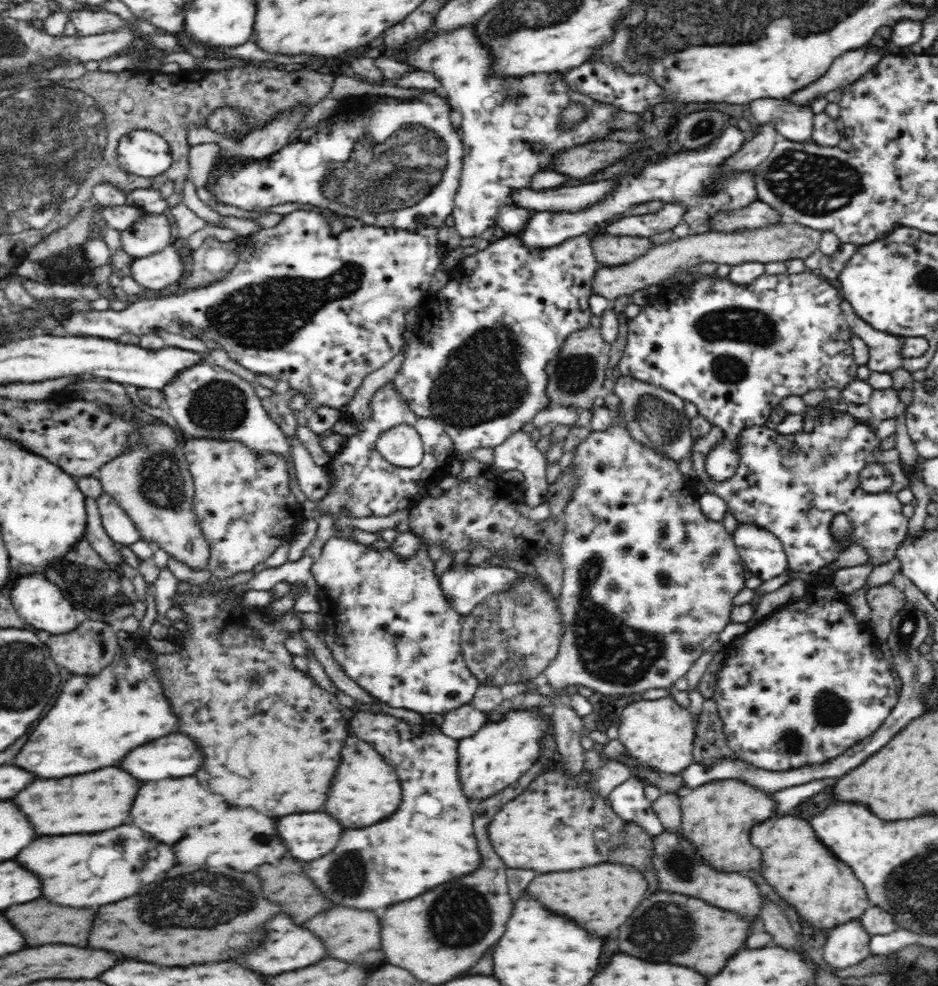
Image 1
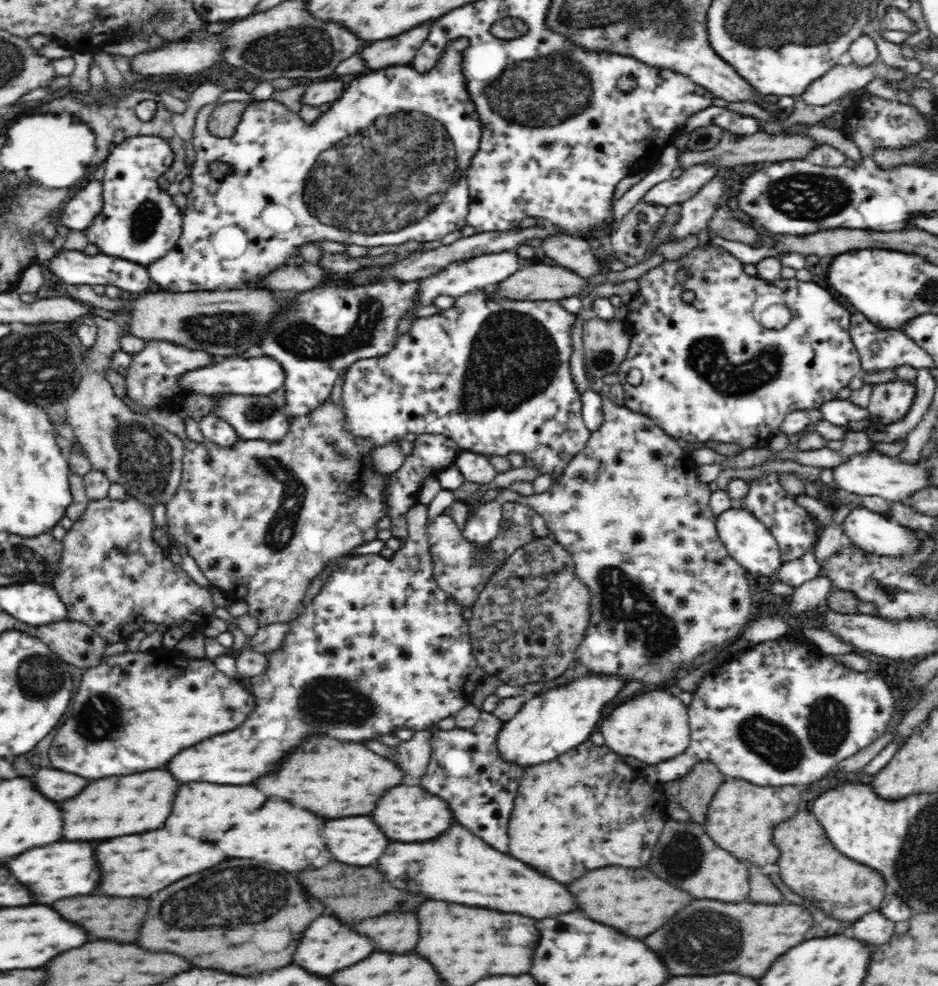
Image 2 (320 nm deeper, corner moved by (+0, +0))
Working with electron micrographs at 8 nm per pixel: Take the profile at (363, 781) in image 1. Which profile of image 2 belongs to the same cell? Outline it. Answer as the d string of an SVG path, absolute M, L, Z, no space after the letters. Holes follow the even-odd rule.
M414 782L396 785L396 788L392 788L384 798L380 798L372 818L388 838L412 843L414 838L434 838L434 834L438 834L442 826L448 830L454 823L458 823L445 799L424 791Z

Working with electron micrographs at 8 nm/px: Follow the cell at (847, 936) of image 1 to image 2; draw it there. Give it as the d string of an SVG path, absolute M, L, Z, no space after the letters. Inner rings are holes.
M880 910L862 916L853 926L850 935L874 947L887 943L895 934L895 922L888 920Z

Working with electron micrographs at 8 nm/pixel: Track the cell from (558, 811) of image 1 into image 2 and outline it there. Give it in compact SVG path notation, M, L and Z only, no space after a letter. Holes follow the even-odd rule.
M591 740L583 742L574 749L566 751L554 760L542 764L528 766L524 769L521 783L518 785L518 792L514 799L514 806L510 815L510 826L507 826L510 836L510 854L530 866L534 866L538 872L542 872L548 878L554 878L558 882L570 882L570 878L580 878L588 870L596 870L602 866L626 866L626 868L640 868L650 862L650 854L654 852L655 844L658 844L659 834L662 832L666 814L666 806L662 804L662 798L658 796L658 786L650 786L645 777L638 777L634 768L624 762L622 756L614 754L608 745L596 746Z

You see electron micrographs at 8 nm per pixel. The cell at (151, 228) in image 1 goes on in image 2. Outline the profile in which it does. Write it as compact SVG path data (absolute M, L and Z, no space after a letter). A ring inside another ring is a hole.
M156 135L135 136L117 144L105 160L105 175L102 177L102 210L90 226L84 230L88 243L96 245L100 253L129 260L141 265L162 258L178 242L183 231L183 211L174 204L172 196L158 185L158 178L168 172L174 160L170 142Z

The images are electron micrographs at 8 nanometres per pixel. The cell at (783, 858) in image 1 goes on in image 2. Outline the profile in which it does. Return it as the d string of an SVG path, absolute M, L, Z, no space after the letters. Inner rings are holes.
M802 810L790 820L778 824L774 828L774 844L782 852L778 866L784 884L802 898L812 900L828 916L855 922L872 910L880 910L886 896L886 882L882 882L874 870L866 870L866 866L858 866L858 862L838 854L838 850L830 846L826 834L822 834L822 826L818 826L812 812Z

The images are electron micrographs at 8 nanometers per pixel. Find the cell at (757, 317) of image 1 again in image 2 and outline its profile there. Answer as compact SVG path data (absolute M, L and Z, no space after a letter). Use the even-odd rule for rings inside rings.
M708 242L702 246L690 249L684 256L675 260L663 260L660 266L650 268L648 272L639 275L636 278L638 290L636 295L627 304L627 316L623 324L626 326L631 337L629 349L626 358L623 360L618 370L618 379L624 391L623 405L630 407L634 413L642 413L648 415L650 419L657 422L658 427L665 431L669 438L682 439L689 443L706 443L708 441L716 441L718 443L740 445L744 448L765 448L765 445L778 434L779 426L783 423L787 414L794 411L805 411L807 408L819 408L826 401L836 399L836 394L842 388L848 387L848 383L852 378L859 376L862 372L861 359L859 352L854 346L853 339L850 337L850 320L851 314L840 302L830 294L828 288L824 290L820 286L820 282L814 279L809 282L802 282L794 279L778 279L767 281L758 277L750 276L744 270L744 263L728 250L716 244ZM685 268L686 278L680 281L676 280L676 270ZM686 291L694 293L693 301L684 302L682 294ZM770 304L784 304L790 308L790 323L782 330L768 330L760 324L760 314L764 308L768 308ZM632 370L640 370L642 381L637 386L628 383L627 375ZM720 374L724 374L726 378L726 386L722 388L722 384L718 384Z

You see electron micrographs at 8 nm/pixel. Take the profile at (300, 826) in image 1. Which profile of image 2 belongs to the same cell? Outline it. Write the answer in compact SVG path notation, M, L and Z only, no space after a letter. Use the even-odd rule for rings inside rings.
M366 816L326 822L324 838L336 860L356 867L374 866L374 858L382 854L382 842L386 842L386 836Z

